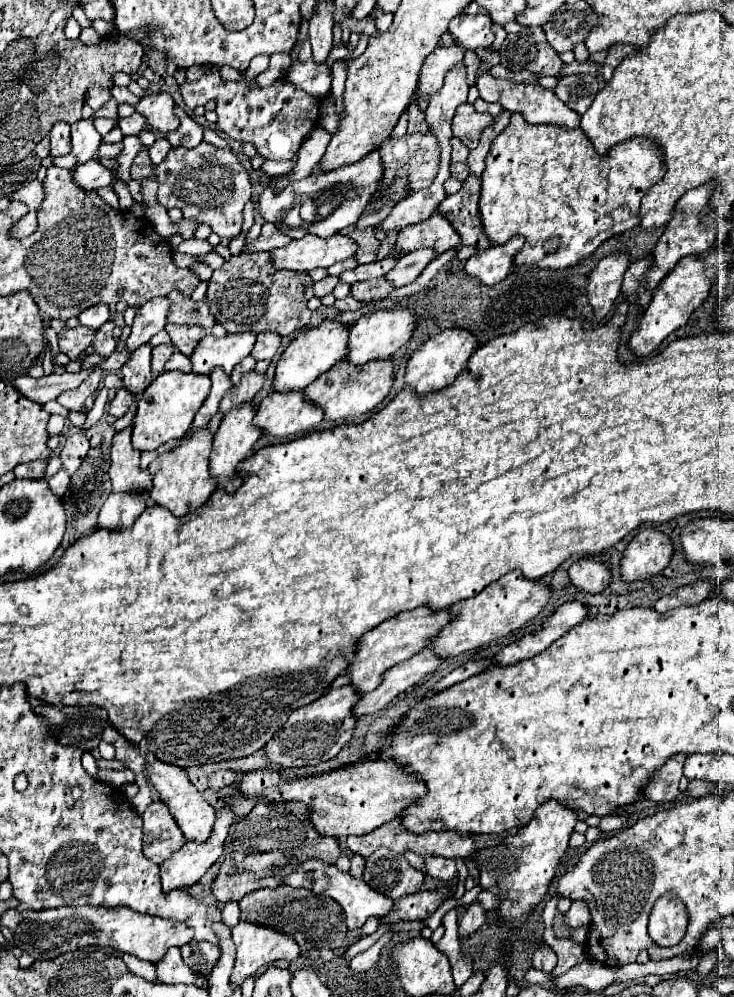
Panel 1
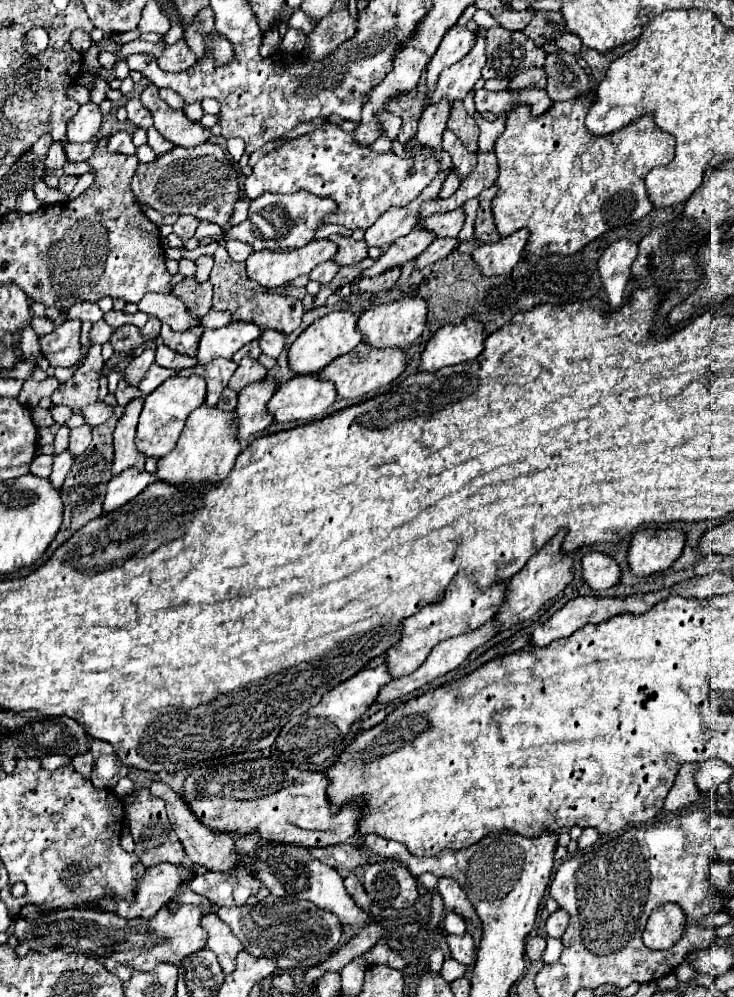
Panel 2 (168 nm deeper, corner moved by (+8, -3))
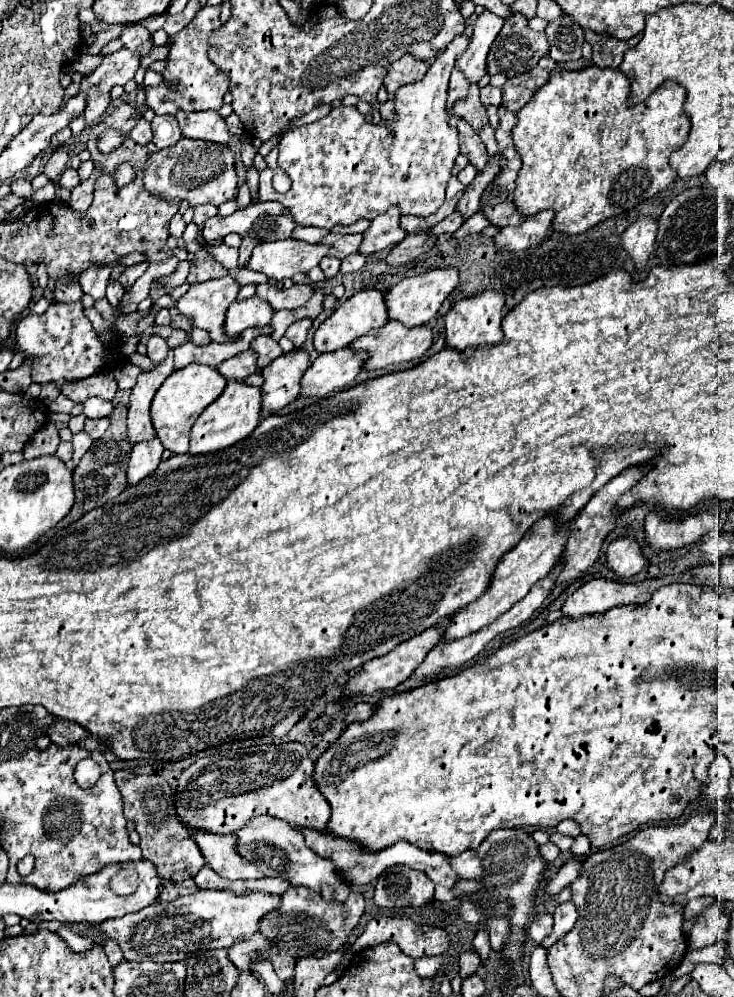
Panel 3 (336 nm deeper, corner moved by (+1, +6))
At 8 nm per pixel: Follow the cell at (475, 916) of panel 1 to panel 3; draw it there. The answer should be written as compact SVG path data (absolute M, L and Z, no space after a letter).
M475 951L463 953L461 959L459 959L459 975L461 975L461 979L467 979L469 975L473 975L475 969L479 967L479 963L481 961L479 961L479 955Z

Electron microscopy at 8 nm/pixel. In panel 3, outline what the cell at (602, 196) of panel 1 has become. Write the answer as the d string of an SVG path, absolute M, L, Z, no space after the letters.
M589 65L577 71L551 71L549 81L517 113L519 121L513 129L513 141L523 161L515 181L515 207L519 213L535 215L543 209L553 209L553 229L579 235L603 219L633 209L675 181L677 173L671 169L669 157L687 141L691 129L691 121L683 109L687 99L685 89L677 81L665 81L643 103L629 105L629 87L629 79L619 69Z

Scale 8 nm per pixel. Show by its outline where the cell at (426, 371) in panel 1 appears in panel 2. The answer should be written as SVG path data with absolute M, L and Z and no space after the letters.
M468 318L458 326L442 326L420 354L418 372L436 372L444 366L474 360L484 348L484 326Z

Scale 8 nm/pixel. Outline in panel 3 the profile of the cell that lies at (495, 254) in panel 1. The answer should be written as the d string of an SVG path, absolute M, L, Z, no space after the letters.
M551 209L539 211L539 215L535 213L527 217L517 227L503 227L493 239L497 247L507 249L507 251L521 251L527 247L535 247L549 235L553 227L553 217L555 217L555 211Z

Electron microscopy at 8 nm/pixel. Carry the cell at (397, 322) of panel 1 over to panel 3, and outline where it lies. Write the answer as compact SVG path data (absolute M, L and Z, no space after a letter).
M445 267L445 269L429 269L421 275L407 277L401 283L397 283L393 289L387 291L387 307L389 307L389 319L397 319L407 327L417 327L429 323L447 295L457 287L459 283L459 271L455 267Z

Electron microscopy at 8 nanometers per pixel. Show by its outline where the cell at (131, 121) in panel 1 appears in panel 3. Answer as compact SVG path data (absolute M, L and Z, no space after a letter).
M205 5L183 31L179 31L175 37L169 37L169 57L161 75L165 83L177 83L177 87L171 89L165 83L157 87L145 87L147 105L155 111L155 115L175 117L177 111L205 111L205 109L219 111L221 109L223 97L229 91L229 77L223 71L219 71L219 67L207 57L209 35L221 27L219 11L221 5L215 7Z

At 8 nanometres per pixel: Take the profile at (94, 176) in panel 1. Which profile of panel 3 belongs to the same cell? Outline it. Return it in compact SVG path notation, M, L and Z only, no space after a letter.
M65 169L65 173L61 175L61 179L59 179L59 183L63 185L63 187L67 187L67 189L73 189L73 187L77 187L79 185L79 175L77 175L77 171L75 169Z

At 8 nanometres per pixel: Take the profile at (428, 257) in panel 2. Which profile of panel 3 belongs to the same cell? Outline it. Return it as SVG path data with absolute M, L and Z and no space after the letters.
M477 211L475 215L471 215L471 217L463 223L463 227L461 227L453 237L465 237L465 235L469 235L469 233L481 233L487 225L491 225L491 221L489 221L481 211Z

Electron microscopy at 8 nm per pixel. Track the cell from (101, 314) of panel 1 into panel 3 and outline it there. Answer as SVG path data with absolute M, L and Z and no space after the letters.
M93 265L87 271L83 271L79 275L79 283L83 287L83 293L91 295L93 299L105 297L105 287L109 283L111 269L113 267L109 267L109 265Z

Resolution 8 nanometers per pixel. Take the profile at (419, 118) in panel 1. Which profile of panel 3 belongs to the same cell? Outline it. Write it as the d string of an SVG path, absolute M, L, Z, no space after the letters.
M403 55L401 59L397 59L395 63L389 65L387 75L385 75L385 87L389 93L395 93L397 87L407 85L407 83L415 83L421 81L427 73L429 65L413 55Z

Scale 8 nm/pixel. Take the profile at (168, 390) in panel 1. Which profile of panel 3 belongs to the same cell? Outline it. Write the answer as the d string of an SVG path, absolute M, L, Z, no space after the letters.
M187 365L185 369L173 371L167 381L159 387L153 405L151 405L151 417L153 417L153 425L155 431L163 443L165 449L169 449L171 453L187 453L189 451L189 433L193 423L197 421L197 417L205 411L205 407L209 403L213 403L223 389L227 387L227 379L223 375L219 375L217 369L207 367L207 365Z

